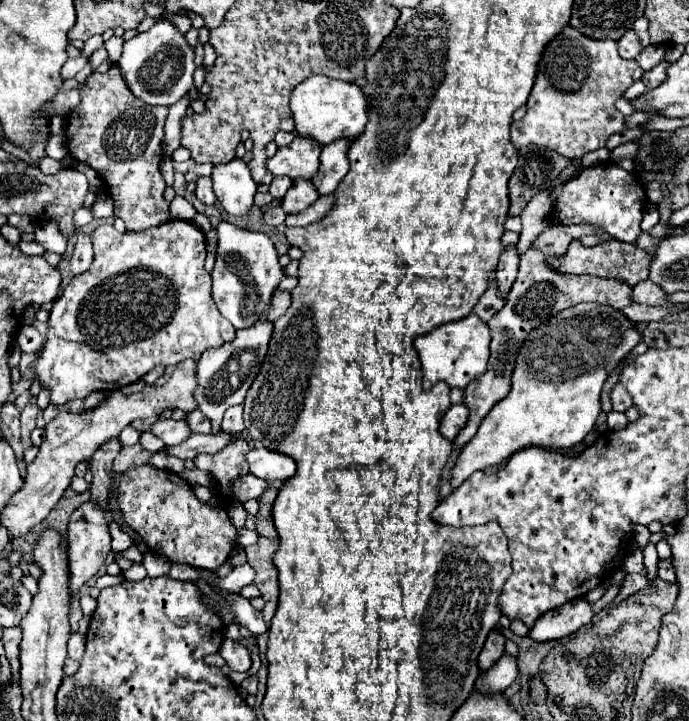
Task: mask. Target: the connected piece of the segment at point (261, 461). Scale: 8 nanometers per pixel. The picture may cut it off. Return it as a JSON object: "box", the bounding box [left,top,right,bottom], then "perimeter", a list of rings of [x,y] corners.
{"box":[247,446,297,482],"perimeter":[[[257,446],[249,450],[247,462],[249,462],[251,474],[267,482],[287,482],[297,470],[295,460],[291,460],[285,454],[277,454],[265,446]]]}

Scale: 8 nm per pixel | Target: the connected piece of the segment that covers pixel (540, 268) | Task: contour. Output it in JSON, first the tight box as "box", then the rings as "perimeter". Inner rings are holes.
{"box":[453,244,633,448],"perimeter":[[[533,244],[527,248],[527,252],[521,254],[519,274],[507,296],[507,304],[487,322],[487,326],[491,330],[489,366],[487,366],[487,372],[479,380],[473,380],[465,390],[463,404],[469,408],[471,414],[469,414],[467,428],[463,428],[463,432],[453,440],[455,448],[467,444],[475,436],[485,414],[511,392],[511,374],[515,368],[515,358],[533,328],[547,322],[557,312],[571,308],[579,302],[599,302],[599,304],[607,304],[617,310],[633,304],[633,298],[631,298],[633,288],[627,282],[617,280],[617,278],[599,278],[599,276],[591,276],[591,274],[581,274],[581,276],[563,274],[555,266],[551,266],[553,256],[555,254],[547,254],[539,248],[535,248]]]}

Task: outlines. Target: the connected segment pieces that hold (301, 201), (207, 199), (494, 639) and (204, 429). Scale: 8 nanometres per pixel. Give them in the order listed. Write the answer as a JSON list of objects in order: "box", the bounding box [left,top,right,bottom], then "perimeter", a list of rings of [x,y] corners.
[{"box":[281,180,319,214],"perimeter":[[[293,180],[293,186],[287,190],[285,198],[281,200],[281,206],[285,214],[299,214],[305,208],[309,208],[319,198],[313,182],[309,180]]]},{"box":[195,176,215,204],"perimeter":[[[199,176],[195,180],[195,196],[205,202],[205,204],[215,204],[215,192],[213,192],[213,184],[209,176]]]},{"box":[479,630,505,670],"perimeter":[[[491,630],[483,646],[483,652],[479,654],[479,668],[489,670],[503,656],[503,650],[505,650],[505,636],[499,630]]]},{"box":[187,408,211,434],"perimeter":[[[199,408],[187,414],[187,422],[191,424],[191,430],[193,430],[195,434],[197,434],[197,432],[201,432],[201,434],[209,434],[209,432],[211,432],[211,420],[209,420]]]}]

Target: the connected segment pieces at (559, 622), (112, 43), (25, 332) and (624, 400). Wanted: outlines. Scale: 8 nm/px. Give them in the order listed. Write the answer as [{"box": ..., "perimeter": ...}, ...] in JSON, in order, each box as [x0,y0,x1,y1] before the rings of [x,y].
[{"box":[529,596,597,642],"perimeter":[[[583,596],[579,600],[571,600],[555,608],[555,612],[547,612],[547,616],[535,622],[535,628],[529,632],[529,636],[537,642],[565,638],[587,626],[595,614],[597,612],[593,610],[593,602],[589,602],[587,596]]]},{"box":[104,35,124,63],"perimeter":[[[115,35],[104,43],[104,46],[108,51],[109,57],[113,63],[117,63],[117,60],[121,57],[123,43],[124,40],[122,37]]]},{"box":[19,326,43,352],"perimeter":[[[23,326],[19,334],[19,348],[23,352],[37,352],[41,348],[43,340],[41,334],[35,330],[35,326]]]},{"box":[611,382,631,412],"perimeter":[[[617,382],[611,390],[611,404],[615,412],[627,412],[627,408],[631,408],[631,394]]]}]

